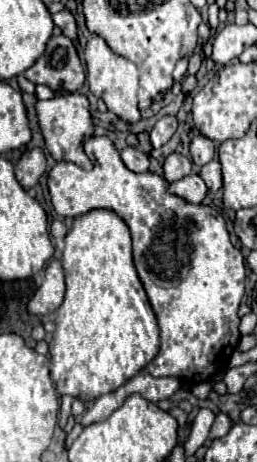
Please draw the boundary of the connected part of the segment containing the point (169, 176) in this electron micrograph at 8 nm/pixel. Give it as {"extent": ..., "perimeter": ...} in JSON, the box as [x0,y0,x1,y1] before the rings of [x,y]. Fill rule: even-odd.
{"extent":[163,153,193,183],"perimeter":[[[171,153],[165,159],[163,169],[165,169],[165,179],[169,183],[175,183],[175,181],[179,181],[179,179],[183,179],[183,177],[193,173],[193,163],[191,163],[189,157],[183,157],[179,153]]]}

